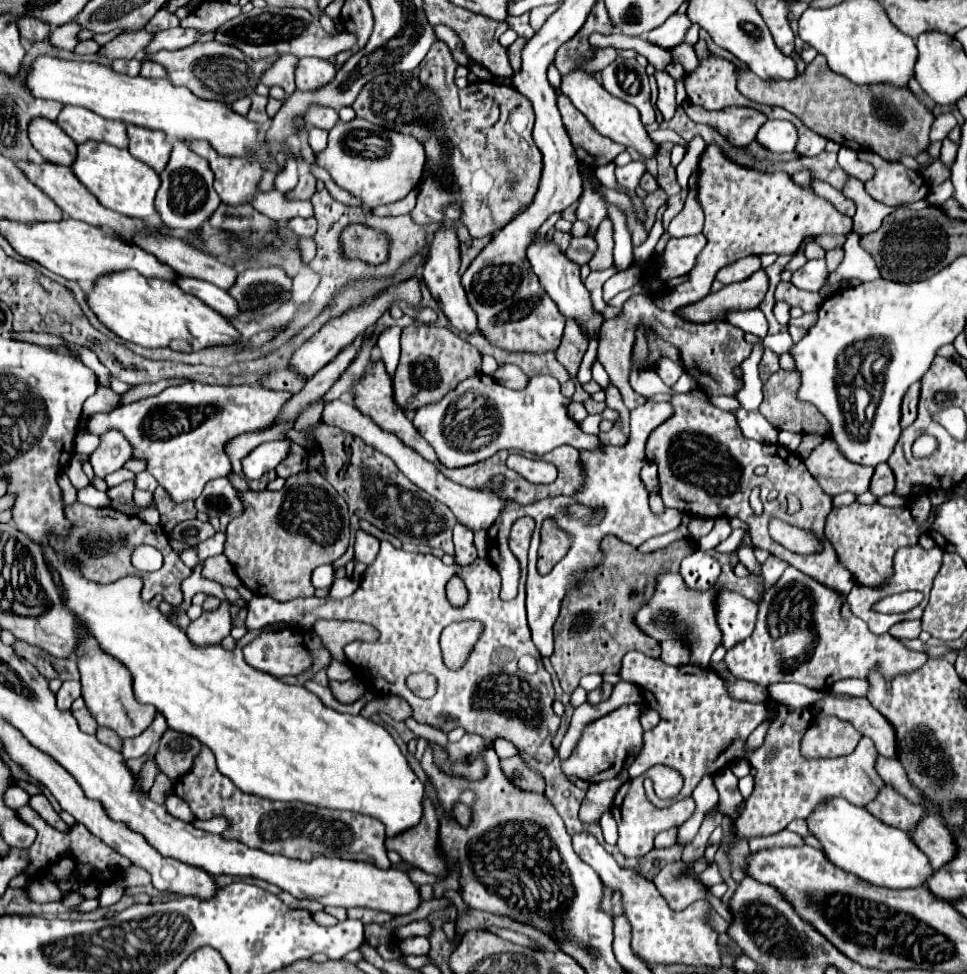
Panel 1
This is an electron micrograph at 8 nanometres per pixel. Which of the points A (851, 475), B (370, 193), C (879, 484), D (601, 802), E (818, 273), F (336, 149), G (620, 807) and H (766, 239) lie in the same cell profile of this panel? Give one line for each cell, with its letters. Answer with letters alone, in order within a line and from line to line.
A
B F
C
D
E
G
H

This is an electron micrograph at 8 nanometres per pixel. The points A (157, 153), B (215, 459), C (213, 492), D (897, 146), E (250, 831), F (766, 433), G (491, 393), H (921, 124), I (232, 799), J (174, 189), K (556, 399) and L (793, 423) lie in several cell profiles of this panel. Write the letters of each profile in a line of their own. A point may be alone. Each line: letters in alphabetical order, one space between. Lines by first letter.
A
B
C
D H
E I
F
G K
J
L

